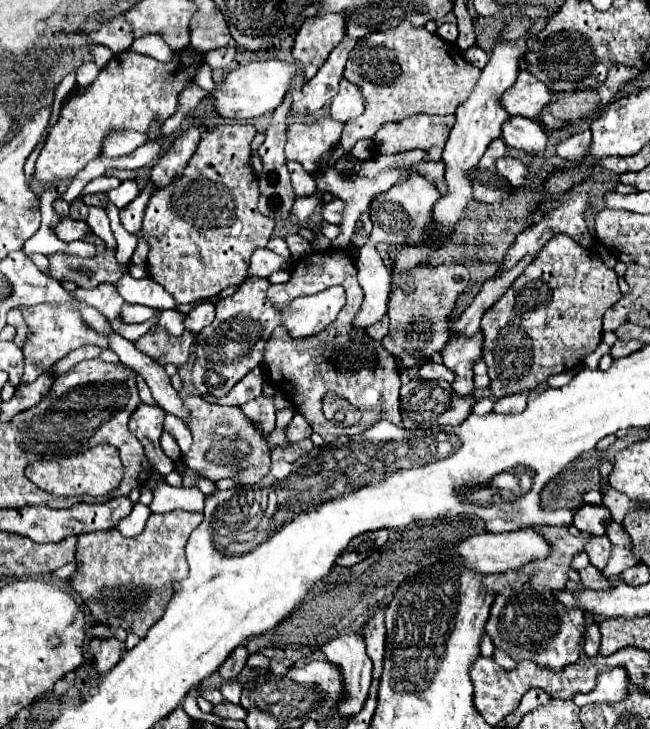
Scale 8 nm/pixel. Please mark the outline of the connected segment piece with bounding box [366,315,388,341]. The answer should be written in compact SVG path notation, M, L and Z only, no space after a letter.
M384 315L384 317L382 317L382 321L378 321L378 323L370 325L366 331L368 331L368 335L370 335L372 339L382 341L382 337L388 333L388 315Z

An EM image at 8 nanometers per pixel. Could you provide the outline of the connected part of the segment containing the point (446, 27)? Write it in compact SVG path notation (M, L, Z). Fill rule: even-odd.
M442 23L436 33L438 33L444 41L448 41L448 43L456 43L456 37L458 37L456 23Z

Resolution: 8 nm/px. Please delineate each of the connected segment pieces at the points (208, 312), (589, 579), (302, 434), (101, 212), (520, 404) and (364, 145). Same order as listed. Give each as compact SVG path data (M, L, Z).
M200 303L196 305L184 319L184 325L188 331L198 333L204 327L208 327L208 323L214 319L214 305L212 303Z
M588 565L586 569L582 569L582 571L578 571L578 573L580 573L580 577L582 577L584 587L588 587L588 589L604 591L604 589L610 589L610 587L612 587L612 581L606 579L606 577L604 577L596 567L592 567L592 565Z
M296 413L294 419L290 421L290 425L284 429L286 433L286 443L294 443L294 441L300 441L300 439L306 439L312 435L312 429L310 425L304 421L304 417L299 413Z
M90 206L86 223L90 226L93 233L101 238L109 248L116 248L116 241L104 208Z
M528 391L508 395L508 397L502 397L496 401L494 411L498 411L498 413L520 413L526 407L526 401L528 401Z
M363 139L356 143L351 151L351 156L360 161L366 161L372 156L373 141Z

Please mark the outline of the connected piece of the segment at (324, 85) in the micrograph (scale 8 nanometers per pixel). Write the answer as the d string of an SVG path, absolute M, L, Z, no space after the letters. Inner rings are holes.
M344 37L340 41L340 45L330 53L326 63L318 69L318 73L304 85L302 89L304 99L296 101L292 105L292 111L316 113L318 109L322 109L326 103L330 103L336 97L338 81L342 79L348 53L354 49L354 45L356 45L356 39L350 39L350 37Z

